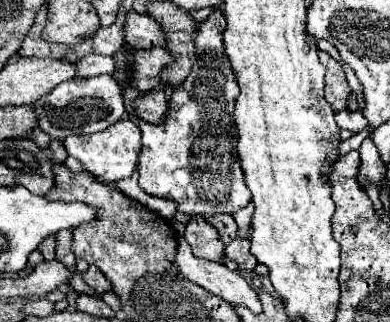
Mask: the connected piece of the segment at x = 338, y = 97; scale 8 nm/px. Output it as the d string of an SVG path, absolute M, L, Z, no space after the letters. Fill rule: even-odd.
M322 50L318 52L318 56L320 56L320 62L326 66L326 86L324 86L326 102L332 106L334 112L346 110L346 100L348 100L352 90L350 90L350 86L346 82L342 66Z

